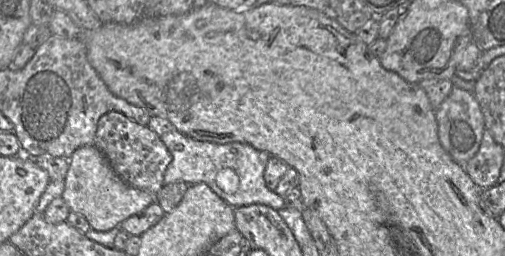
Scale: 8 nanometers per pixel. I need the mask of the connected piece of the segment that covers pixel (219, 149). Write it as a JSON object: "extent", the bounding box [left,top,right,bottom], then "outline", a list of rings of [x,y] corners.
{"extent":[160,129,284,210],"outline":[[[176,129],[160,136],[172,155],[164,173],[164,184],[185,182],[189,185],[205,183],[233,208],[263,204],[280,210],[284,198],[270,190],[264,180],[264,170],[271,155],[248,144],[232,142],[217,144],[188,137]]]}

